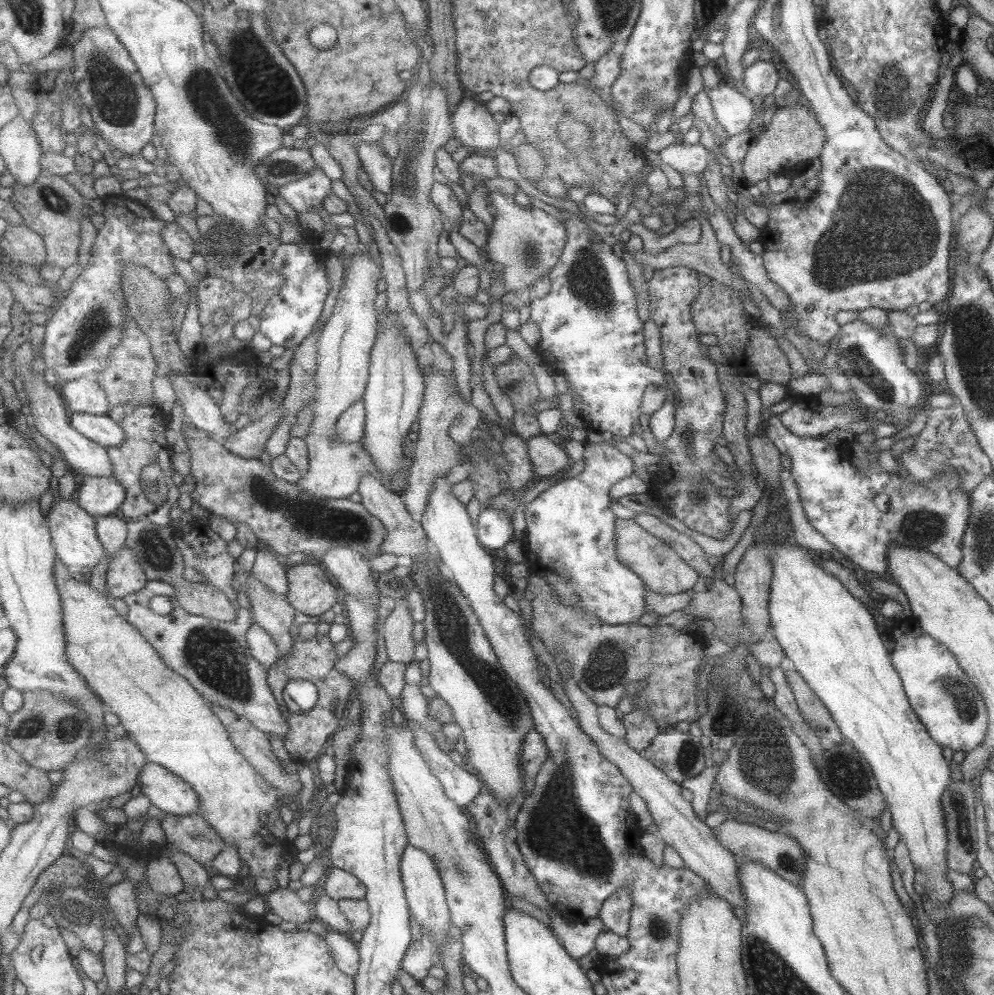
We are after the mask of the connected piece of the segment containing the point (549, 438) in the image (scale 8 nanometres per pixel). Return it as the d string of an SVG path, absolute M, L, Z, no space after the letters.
M540 431L528 439L528 445L536 478L545 479L547 476L554 476L572 465L572 458L564 448L555 444L552 434Z

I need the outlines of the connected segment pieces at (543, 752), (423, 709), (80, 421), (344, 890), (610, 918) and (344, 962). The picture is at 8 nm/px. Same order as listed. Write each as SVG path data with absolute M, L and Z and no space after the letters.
M531 730L525 736L523 742L523 756L521 756L521 765L523 765L523 777L527 783L527 789L531 792L536 787L536 778L541 772L543 762L549 756L549 747L545 743L545 737L537 730Z
M419 683L406 684L398 705L405 719L417 722L429 734L435 734L435 732L443 731L444 723L431 717L431 713L429 713L429 700L430 698L421 692Z
M71 412L71 424L82 432L101 443L105 448L121 446L125 442L125 429L109 415L93 415L85 412Z
M331 868L327 873L325 891L335 900L341 898L365 899L368 888L359 877L341 868Z
M619 887L615 894L607 898L599 908L598 917L607 930L627 936L629 912L631 910L631 891L629 887Z
M328 929L324 939L329 942L331 954L333 954L339 968L347 975L355 978L359 973L359 967L361 967L359 943L352 941L349 934L331 929Z

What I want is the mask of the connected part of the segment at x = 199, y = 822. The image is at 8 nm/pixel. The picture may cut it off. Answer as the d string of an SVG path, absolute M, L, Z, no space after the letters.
M199 813L188 816L167 814L161 827L168 842L207 865L225 848L225 839Z

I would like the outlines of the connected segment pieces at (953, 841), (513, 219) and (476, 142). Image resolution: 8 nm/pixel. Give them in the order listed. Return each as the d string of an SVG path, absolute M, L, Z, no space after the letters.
M953 781L943 788L940 796L943 808L943 823L947 829L947 846L945 861L950 870L961 874L972 875L976 866L978 838L976 834L976 818L974 810L974 792L966 781Z
M491 192L491 202L497 207L493 226L488 230L487 255L493 265L494 276L505 282L505 292L521 291L549 275L553 267L559 263L568 241L568 232L555 216L545 210L521 206L499 192Z
M468 94L452 116L454 137L477 150L497 150L501 144L501 123L485 108L485 103Z

